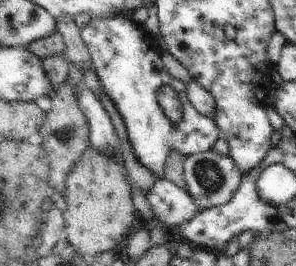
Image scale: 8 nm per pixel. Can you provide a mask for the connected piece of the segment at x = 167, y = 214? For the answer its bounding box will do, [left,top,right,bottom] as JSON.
[147,178,204,227]

